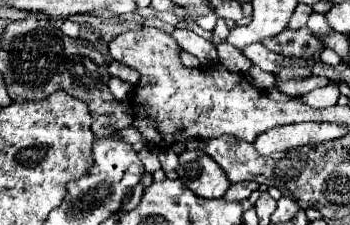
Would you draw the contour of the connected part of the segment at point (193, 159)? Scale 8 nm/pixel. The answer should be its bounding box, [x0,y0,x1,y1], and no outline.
[177,149,231,199]

